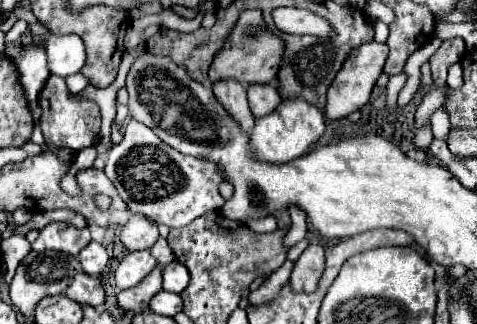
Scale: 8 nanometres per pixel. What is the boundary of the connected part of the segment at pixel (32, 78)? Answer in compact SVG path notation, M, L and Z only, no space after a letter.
M40 46L22 48L22 56L16 62L16 68L20 72L20 84L24 86L26 100L36 102L42 86L46 84L46 78L50 76L50 70L46 66L46 54Z

